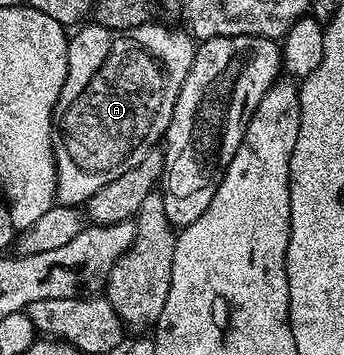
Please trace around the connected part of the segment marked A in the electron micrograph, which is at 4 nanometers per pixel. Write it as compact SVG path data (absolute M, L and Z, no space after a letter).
M86 23L77 30L79 33L75 37L73 34L69 38L68 71L64 79L64 87L58 96L58 105L54 108L53 138L55 167L57 169L57 204L85 206L90 197L96 195L96 191L100 191L100 187L104 187L104 183L112 183L112 179L120 179L120 175L124 175L124 171L129 171L130 168L136 167L136 163L140 163L140 159L144 159L144 155L151 153L159 142L165 138L166 128L172 119L172 111L176 107L176 99L180 95L180 87L184 87L184 79L188 79L188 71L194 62L196 42L189 32L183 31L181 28L179 28L180 30L169 29L166 25L158 24L151 23L141 25L135 29L116 31L97 23Z

